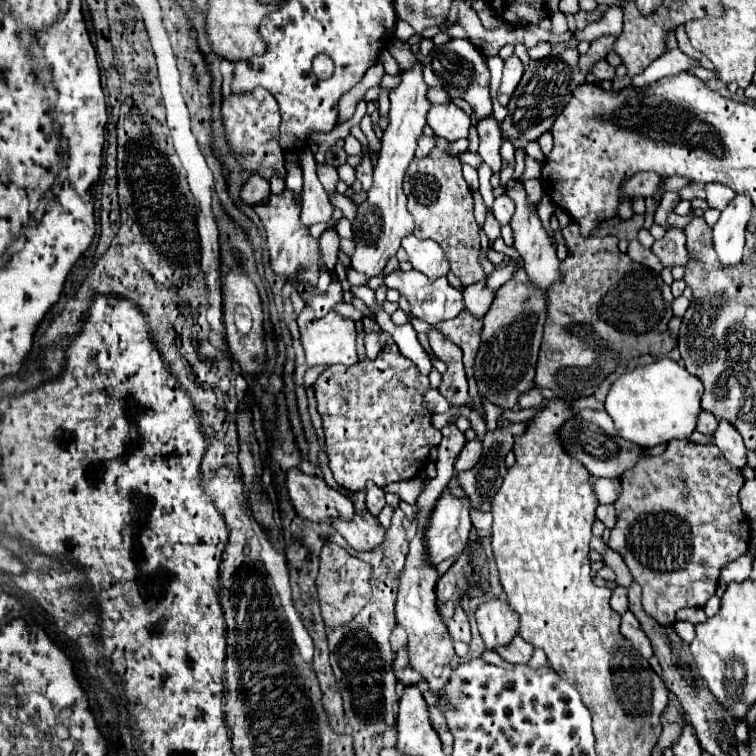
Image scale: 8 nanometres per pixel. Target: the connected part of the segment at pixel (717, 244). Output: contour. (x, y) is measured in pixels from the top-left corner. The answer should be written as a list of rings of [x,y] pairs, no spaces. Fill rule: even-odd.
[[[738,194],[722,212],[720,220],[714,224],[712,240],[722,266],[734,266],[742,262],[750,210],[752,210],[752,200],[746,194]]]

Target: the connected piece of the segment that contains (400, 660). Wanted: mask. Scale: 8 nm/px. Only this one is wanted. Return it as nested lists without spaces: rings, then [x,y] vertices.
[[[402,648],[402,650],[398,652],[398,656],[396,656],[392,668],[394,668],[396,680],[400,680],[404,686],[416,686],[416,684],[420,682],[418,672],[414,672],[414,670],[410,668],[410,664],[406,664],[406,648]]]

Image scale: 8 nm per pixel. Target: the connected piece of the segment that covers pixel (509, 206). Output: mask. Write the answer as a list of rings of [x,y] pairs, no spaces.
[[[506,194],[498,196],[498,198],[494,200],[492,214],[494,214],[494,218],[496,218],[502,226],[504,226],[504,224],[508,224],[508,222],[512,220],[512,214],[514,214],[514,202],[512,202]]]

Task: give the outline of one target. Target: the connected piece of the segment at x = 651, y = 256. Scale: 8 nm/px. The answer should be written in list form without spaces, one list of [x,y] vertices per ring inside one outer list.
[[[632,240],[632,242],[630,242],[630,246],[628,246],[628,256],[630,256],[634,262],[638,262],[638,264],[642,264],[642,266],[646,266],[646,268],[652,268],[652,270],[656,270],[656,272],[662,270],[662,264],[660,264],[658,256],[656,256],[650,248],[644,248],[638,240]]]

